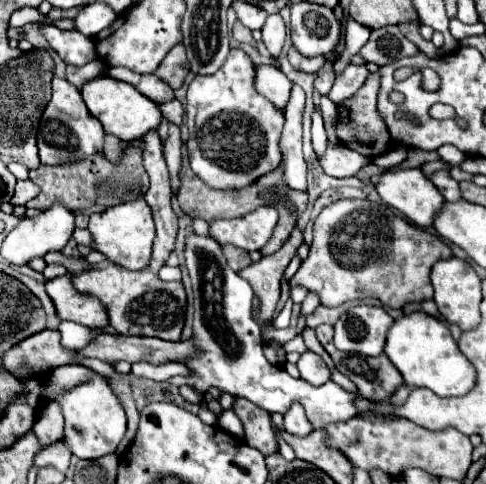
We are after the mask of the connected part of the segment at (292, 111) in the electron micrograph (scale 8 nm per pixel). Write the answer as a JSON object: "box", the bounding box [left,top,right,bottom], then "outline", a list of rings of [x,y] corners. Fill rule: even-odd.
{"box":[280,84,306,190],"outline":[[[294,84],[286,102],[286,124],[280,140],[284,184],[296,190],[306,190],[306,160],[302,156],[302,116],[306,96],[304,90]]]}

